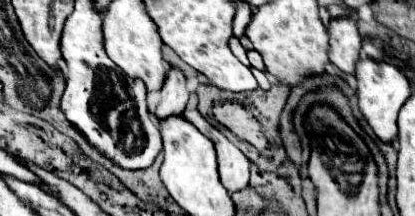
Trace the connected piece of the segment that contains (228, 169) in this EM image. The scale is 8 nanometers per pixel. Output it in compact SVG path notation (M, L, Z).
M186 109L184 117L190 119L214 143L216 155L218 155L220 181L228 189L228 193L234 193L234 191L240 191L240 189L248 187L248 179L250 179L250 161L248 161L248 157L234 143L230 143L214 125L210 125L198 113L198 109Z

